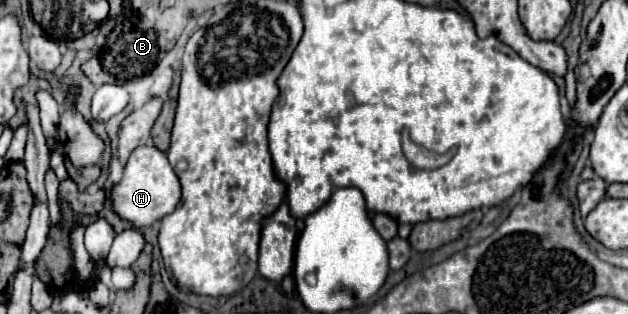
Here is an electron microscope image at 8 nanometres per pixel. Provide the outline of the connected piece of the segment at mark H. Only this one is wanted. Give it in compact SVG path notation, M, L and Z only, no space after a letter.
M152 143L136 147L130 153L122 179L116 185L112 185L108 199L110 199L112 211L122 221L128 221L134 229L150 227L156 221L160 221L164 215L172 213L180 201L180 183L174 169L170 167L166 159L166 153L158 151Z

